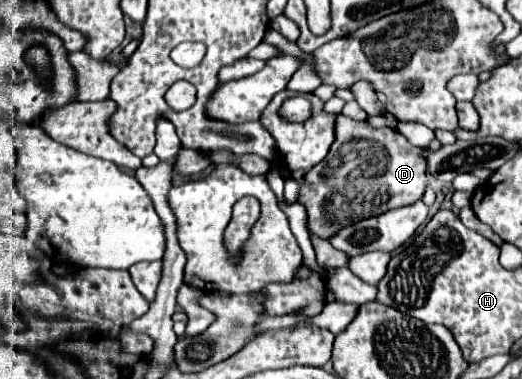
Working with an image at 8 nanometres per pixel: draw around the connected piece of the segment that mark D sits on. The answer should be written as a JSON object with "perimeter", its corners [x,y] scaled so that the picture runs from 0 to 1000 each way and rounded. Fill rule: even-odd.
{"perimeter":[[[651,301],[644,311],[640,380],[632,385],[628,412],[594,443],[575,485],[571,533],[590,554],[594,612],[617,633],[632,633],[655,596],[805,528],[820,485],[820,454],[801,396],[805,391],[789,385],[762,343],[716,343],[705,322],[678,322]],[[655,412],[682,412],[678,427],[663,433],[663,449]]]}

